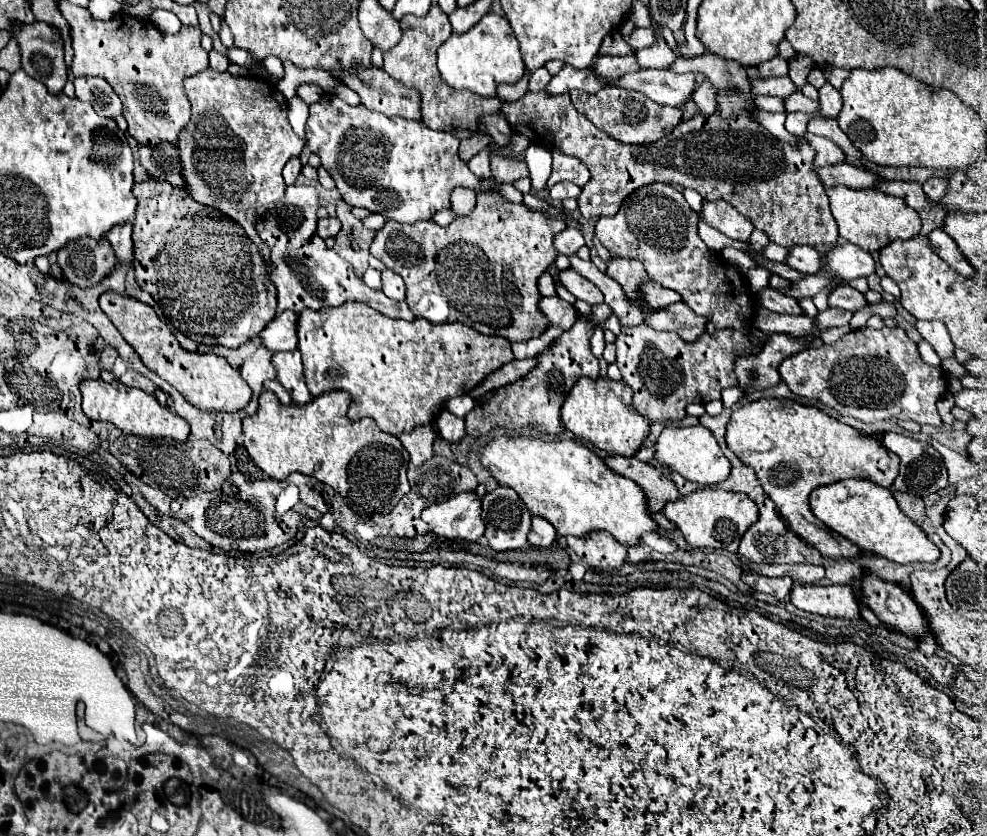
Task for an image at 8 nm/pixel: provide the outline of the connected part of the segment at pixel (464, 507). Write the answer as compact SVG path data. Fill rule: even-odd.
M473 491L423 509L421 519L433 527L435 535L447 539L477 541L485 533L481 521L481 499Z

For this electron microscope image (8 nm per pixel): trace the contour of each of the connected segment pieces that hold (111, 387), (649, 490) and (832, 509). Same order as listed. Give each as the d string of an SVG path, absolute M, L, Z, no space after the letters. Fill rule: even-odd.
M85 379L79 383L81 395L83 395L83 411L93 421L109 421L117 425L123 433L133 433L141 437L171 437L179 443L183 443L189 435L189 423L177 413L169 411L169 407L161 407L157 399L141 389L133 389L123 385L119 379L105 383L103 379Z
M607 455L605 465L613 469L615 473L641 485L647 505L649 505L649 513L657 513L665 507L665 503L679 499L677 487L659 469L649 463L641 463L635 457L629 459L621 455Z
M845 479L813 489L809 501L817 519L821 519L831 531L845 535L845 539L853 541L863 551L887 557L901 565L915 561L935 563L939 559L939 549L927 539L921 527L901 513L895 497L885 487L879 487L867 479Z

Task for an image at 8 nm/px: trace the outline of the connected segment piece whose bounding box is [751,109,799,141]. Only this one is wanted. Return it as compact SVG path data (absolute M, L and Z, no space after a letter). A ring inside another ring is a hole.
M753 109L751 117L757 119L757 121L759 121L767 131L771 131L775 137L781 137L781 139L785 139L785 141L799 141L799 137L789 135L787 129L783 127L783 125L785 125L785 111L781 111L781 113L769 113L769 111Z

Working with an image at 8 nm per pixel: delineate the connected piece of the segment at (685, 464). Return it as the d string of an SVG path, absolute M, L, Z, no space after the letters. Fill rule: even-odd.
M701 425L663 429L663 433L659 435L659 441L657 441L655 459L659 463L665 463L671 471L685 475L685 479L701 483L701 485L715 485L719 481L725 481L731 473L731 463L723 455L713 433L709 433L709 429L705 429Z

